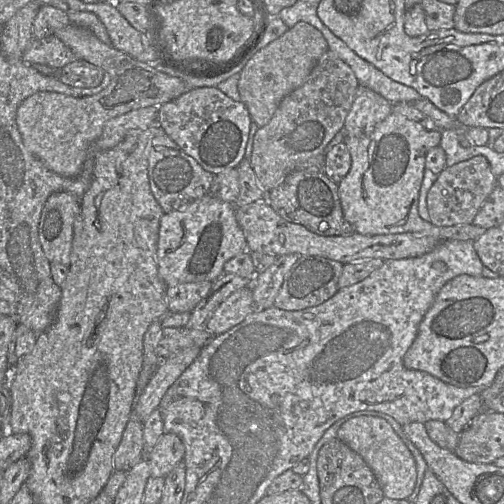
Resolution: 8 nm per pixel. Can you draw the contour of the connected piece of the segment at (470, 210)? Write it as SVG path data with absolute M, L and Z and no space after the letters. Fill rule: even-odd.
M474 156L452 166L446 166L429 189L426 202L430 223L438 227L472 224L483 202L497 185L489 162L484 156Z

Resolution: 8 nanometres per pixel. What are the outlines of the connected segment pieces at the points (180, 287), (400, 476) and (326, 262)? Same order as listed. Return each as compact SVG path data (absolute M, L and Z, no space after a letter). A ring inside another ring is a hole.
M187 282L167 286L167 306L171 313L192 312L208 294L212 282Z
M360 416L349 419L338 430L337 438L367 463L377 478L385 497L407 499L416 484L415 460L402 439L384 419Z
M300 256L286 273L274 300L279 309L294 311L317 306L331 298L338 290L343 264L321 256Z

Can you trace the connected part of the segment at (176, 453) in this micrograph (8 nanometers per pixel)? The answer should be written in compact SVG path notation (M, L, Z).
M165 432L156 445L147 450L150 476L165 478L185 456L185 446L174 433Z

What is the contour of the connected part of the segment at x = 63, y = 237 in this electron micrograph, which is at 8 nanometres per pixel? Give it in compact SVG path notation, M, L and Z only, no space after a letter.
M55 192L45 202L39 221L39 239L50 263L69 267L74 223L80 213L80 198L68 192Z

